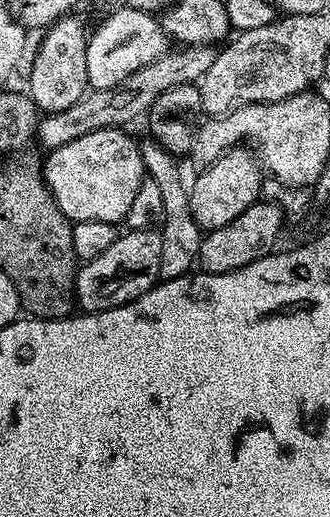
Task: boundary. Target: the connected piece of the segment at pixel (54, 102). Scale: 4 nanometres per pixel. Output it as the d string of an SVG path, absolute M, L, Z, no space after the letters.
M75 16L60 18L45 31L42 43L38 46L38 51L34 54L34 59L30 62L30 87L28 93L30 99L38 105L39 111L43 115L64 112L64 108L72 108L80 96L84 96L90 85L88 80L88 62L86 60L86 40L88 37L88 26Z

